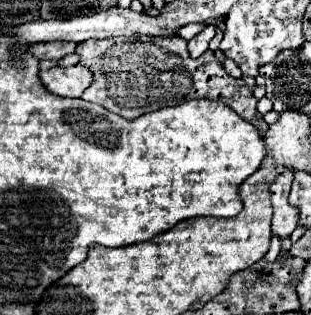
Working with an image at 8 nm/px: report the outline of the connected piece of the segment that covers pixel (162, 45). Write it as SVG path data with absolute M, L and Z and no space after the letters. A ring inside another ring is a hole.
M135 35L127 39L91 39L81 43L77 53L81 55L81 65L93 71L93 83L83 93L83 99L99 103L125 119L137 119L145 113L201 97L223 101L235 111L239 101L239 115L243 117L253 105L253 95L243 79L227 75L211 51L205 51L199 59L191 59L187 41L181 37L151 39L147 35Z

